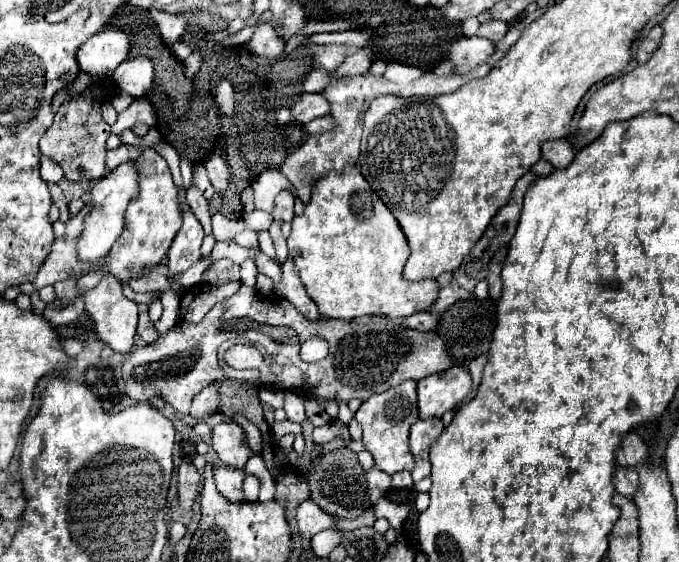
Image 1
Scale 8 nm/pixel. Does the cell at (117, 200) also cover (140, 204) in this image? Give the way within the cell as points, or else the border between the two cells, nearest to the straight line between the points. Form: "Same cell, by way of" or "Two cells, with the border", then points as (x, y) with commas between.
Two cells, with the border (104, 260), (105, 257), (108, 257), (114, 242), (122, 234), (128, 204), (137, 194), (137, 172), (134, 161)

